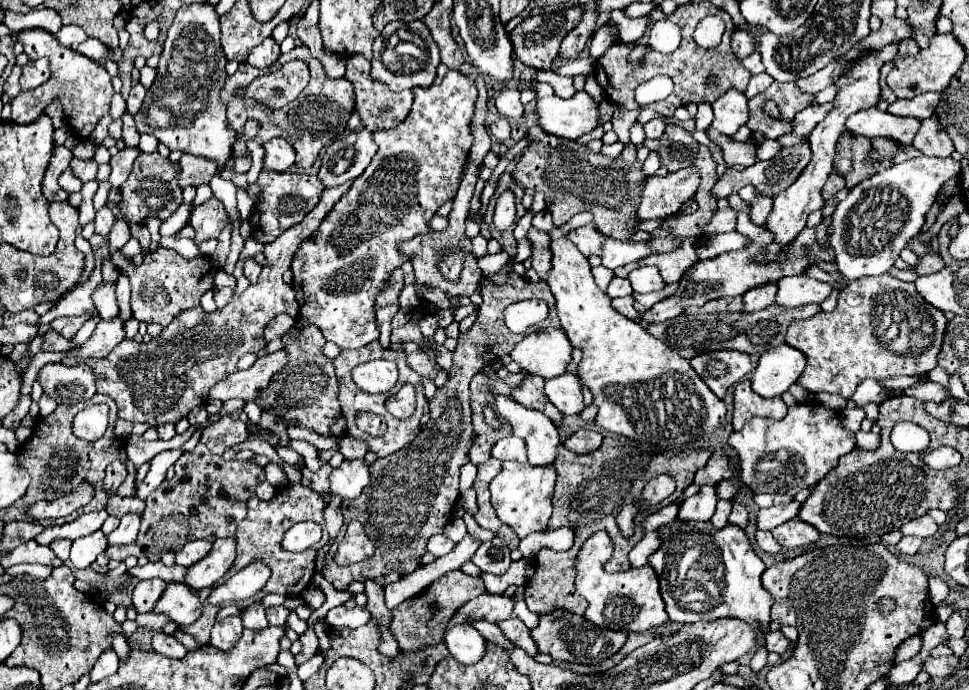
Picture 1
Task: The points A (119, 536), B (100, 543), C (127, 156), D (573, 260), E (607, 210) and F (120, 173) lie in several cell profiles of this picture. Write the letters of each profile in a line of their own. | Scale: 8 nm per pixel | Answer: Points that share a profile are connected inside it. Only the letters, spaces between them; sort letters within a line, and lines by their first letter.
A
B
C F
D
E

